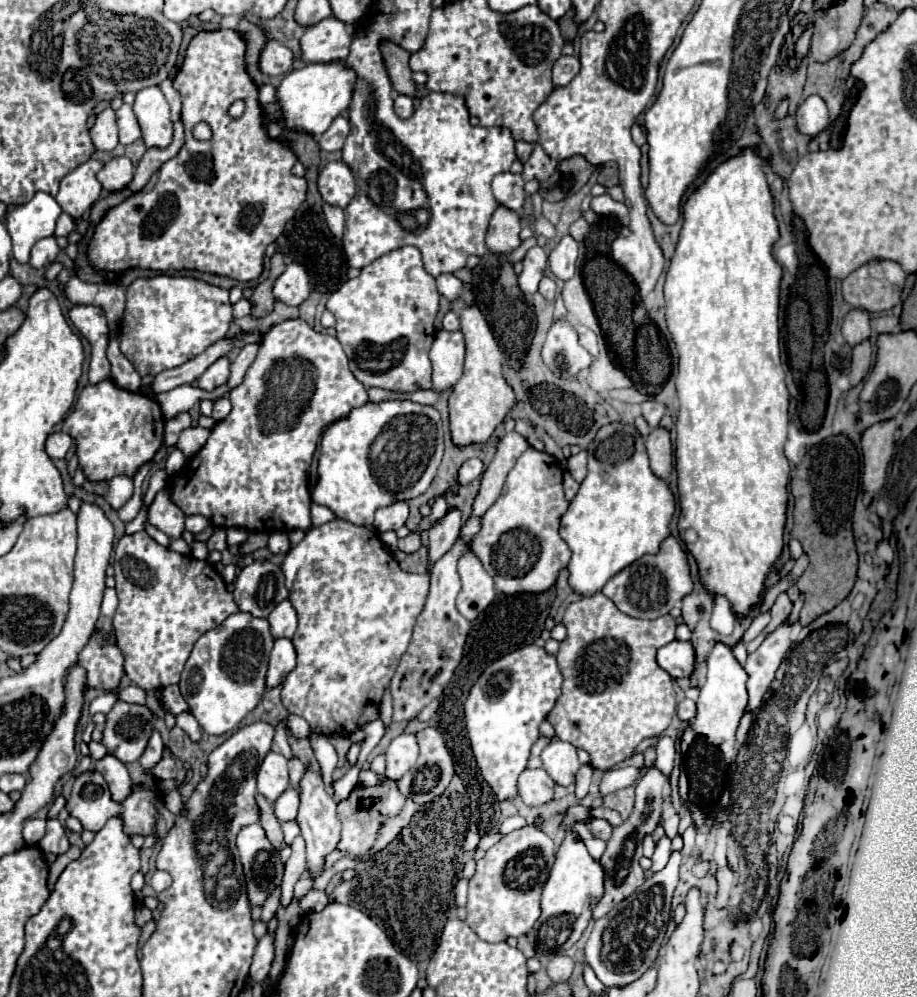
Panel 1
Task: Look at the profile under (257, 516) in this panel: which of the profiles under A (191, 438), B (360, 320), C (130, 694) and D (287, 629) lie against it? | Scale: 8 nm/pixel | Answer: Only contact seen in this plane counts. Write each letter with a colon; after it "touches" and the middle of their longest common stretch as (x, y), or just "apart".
A: touches (202, 447)
B: touches (348, 364)
C: apart
D: apart

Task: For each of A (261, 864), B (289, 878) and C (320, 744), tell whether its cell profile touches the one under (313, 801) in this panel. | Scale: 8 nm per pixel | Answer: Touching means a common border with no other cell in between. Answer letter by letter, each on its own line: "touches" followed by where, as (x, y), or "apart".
A: apart
B: touches (305, 850)
C: touches (324, 785)

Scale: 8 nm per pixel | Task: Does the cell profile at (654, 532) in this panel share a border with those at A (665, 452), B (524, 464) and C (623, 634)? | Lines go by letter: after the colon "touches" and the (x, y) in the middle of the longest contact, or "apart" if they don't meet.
A: touches (649, 462)
B: touches (561, 536)
C: touches (591, 594)

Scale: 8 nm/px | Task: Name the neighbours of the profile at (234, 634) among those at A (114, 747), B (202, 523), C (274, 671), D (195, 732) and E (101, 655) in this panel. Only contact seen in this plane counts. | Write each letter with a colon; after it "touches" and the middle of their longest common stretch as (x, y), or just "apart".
A: apart
B: apart
C: touches (268, 664)
D: touches (196, 720)
E: apart

